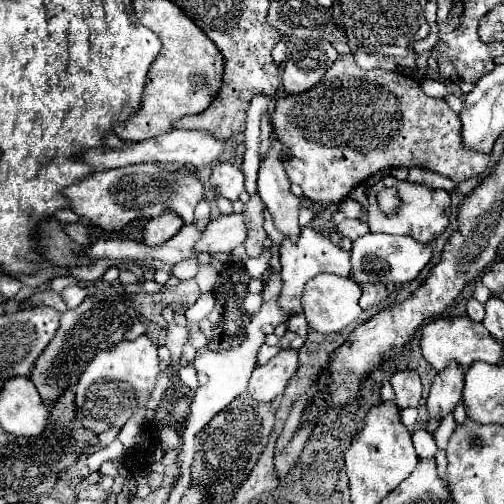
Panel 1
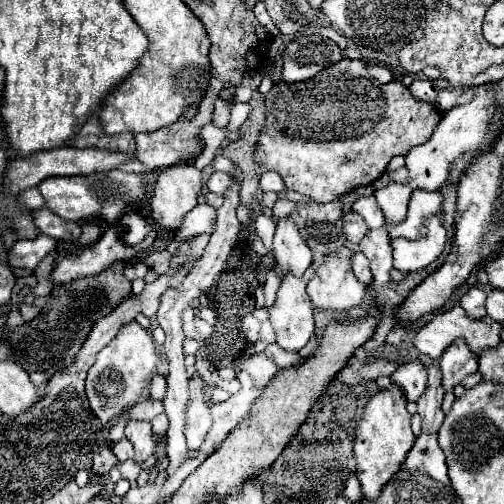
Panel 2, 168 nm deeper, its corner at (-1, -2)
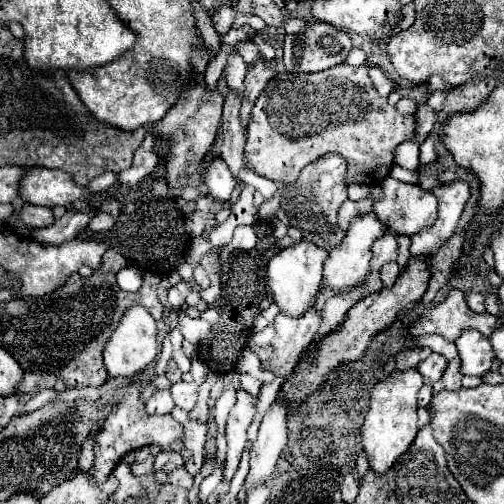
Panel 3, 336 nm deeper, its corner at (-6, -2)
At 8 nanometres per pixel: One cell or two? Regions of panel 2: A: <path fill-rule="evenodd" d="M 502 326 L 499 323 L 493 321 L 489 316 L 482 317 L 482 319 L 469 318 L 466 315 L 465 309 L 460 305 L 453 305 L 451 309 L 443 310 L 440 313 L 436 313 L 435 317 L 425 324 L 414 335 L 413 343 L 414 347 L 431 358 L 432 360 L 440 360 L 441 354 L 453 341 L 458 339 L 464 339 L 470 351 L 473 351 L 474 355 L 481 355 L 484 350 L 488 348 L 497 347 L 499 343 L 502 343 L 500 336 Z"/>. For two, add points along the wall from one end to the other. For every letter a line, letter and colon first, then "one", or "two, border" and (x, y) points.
A: one

